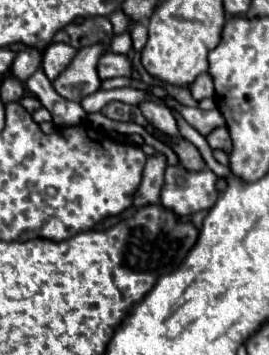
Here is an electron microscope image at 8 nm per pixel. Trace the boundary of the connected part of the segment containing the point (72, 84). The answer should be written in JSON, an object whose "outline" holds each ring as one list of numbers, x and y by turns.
{"outline":[[93,45,77,51,71,65,53,81,53,89,61,97,75,103,95,93,101,85,97,77,97,61,105,51,107,51,105,45]]}

